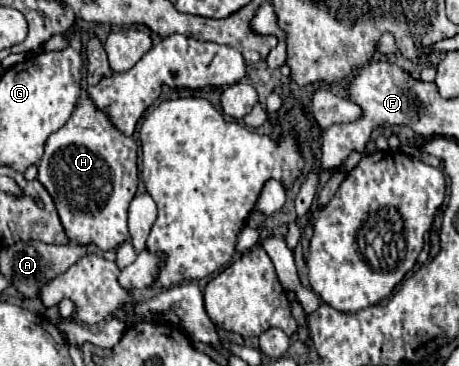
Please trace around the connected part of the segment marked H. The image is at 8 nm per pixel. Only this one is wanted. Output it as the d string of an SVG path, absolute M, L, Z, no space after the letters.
M82 99L68 123L48 137L38 181L52 195L72 243L94 243L108 251L128 239L128 205L138 187L136 143L116 131L90 99Z

